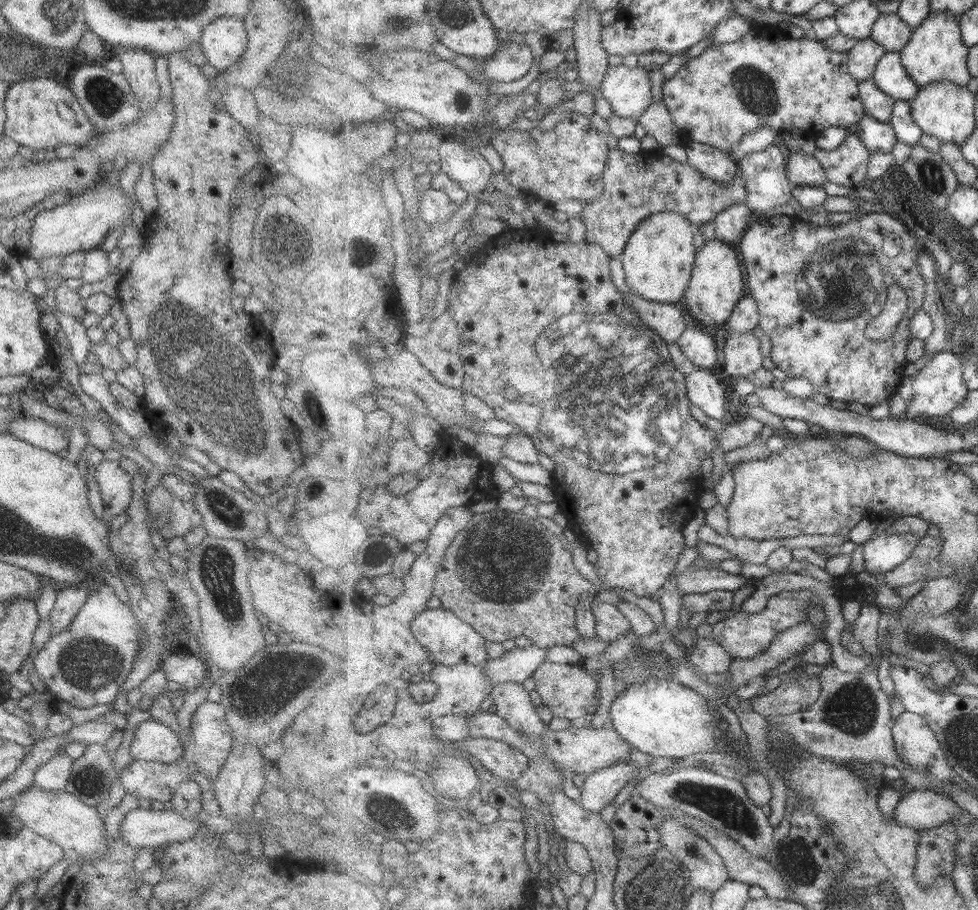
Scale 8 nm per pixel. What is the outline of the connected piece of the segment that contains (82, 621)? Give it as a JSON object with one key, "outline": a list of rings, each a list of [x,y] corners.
{"outline":[[[96,582],[86,603],[70,623],[43,640],[34,659],[33,672],[43,681],[53,702],[63,700],[77,708],[113,703],[139,654],[140,642],[136,618],[129,606],[118,600],[113,588]]]}

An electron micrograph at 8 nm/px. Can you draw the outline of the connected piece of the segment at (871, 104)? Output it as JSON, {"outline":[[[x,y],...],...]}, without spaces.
{"outline":[[[875,79],[864,80],[860,83],[860,94],[865,104],[866,115],[881,122],[890,122],[895,109],[896,100],[885,94]]]}

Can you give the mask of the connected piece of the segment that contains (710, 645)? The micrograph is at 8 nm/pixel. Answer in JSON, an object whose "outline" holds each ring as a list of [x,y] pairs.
{"outline":[[[697,638],[696,645],[688,652],[689,663],[696,674],[723,674],[730,671],[733,658],[715,640]]]}

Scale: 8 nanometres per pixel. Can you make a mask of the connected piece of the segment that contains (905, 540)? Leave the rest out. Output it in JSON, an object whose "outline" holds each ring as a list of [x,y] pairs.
{"outline":[[[883,532],[875,533],[871,538],[864,542],[864,573],[874,575],[887,574],[899,567],[905,560],[913,557],[913,550],[923,542],[913,533],[901,535],[891,535]]]}

